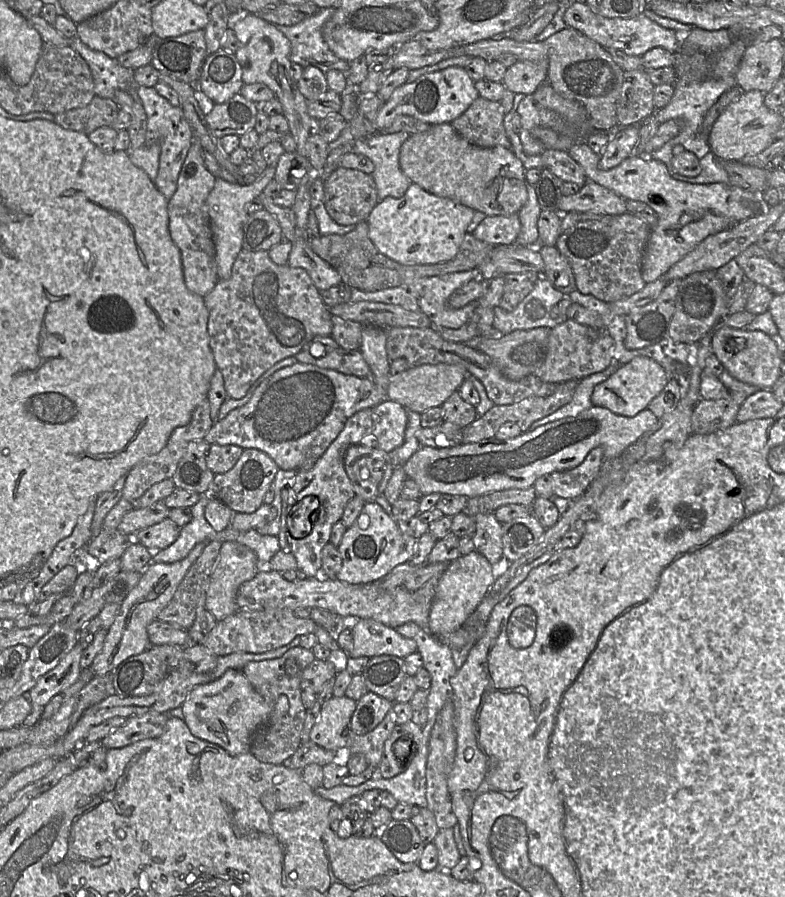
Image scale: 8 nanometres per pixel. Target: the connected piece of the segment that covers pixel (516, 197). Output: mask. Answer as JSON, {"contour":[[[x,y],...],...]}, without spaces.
{"contour":[[[450,123],[434,124],[427,131],[410,134],[401,145],[399,165],[412,183],[436,196],[450,198],[474,211],[480,211],[486,216],[516,214],[528,198],[526,169],[511,149],[499,145],[489,148],[475,146],[462,138]]]}

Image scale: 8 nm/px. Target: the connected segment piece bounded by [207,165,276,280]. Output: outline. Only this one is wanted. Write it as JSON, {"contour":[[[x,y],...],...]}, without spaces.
{"contour":[[[267,166],[250,184],[229,183],[221,177],[216,177],[214,187],[207,198],[207,205],[215,244],[218,280],[227,280],[231,277],[232,266],[242,249],[243,225],[248,216],[247,203],[262,194],[263,189],[274,179],[275,171],[276,166]]]}

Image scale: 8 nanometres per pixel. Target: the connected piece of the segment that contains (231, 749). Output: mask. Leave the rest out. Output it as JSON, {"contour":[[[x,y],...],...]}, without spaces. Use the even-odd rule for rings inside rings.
{"contour":[[[228,669],[221,677],[195,687],[181,708],[183,720],[193,736],[220,746],[231,756],[250,753],[254,733],[267,722],[272,710],[244,673],[237,669]]]}

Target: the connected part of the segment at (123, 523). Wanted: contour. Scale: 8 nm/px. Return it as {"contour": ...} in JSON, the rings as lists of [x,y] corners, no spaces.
{"contour":[[[156,502],[143,508],[133,508],[121,519],[117,530],[124,535],[134,535],[137,531],[168,518],[170,508],[163,502]]]}

